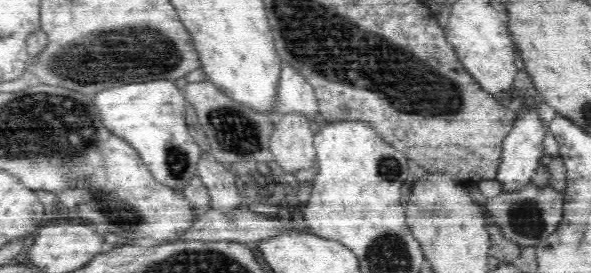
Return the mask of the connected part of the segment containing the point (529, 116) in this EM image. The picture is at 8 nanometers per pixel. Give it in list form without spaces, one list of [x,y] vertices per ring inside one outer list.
[[[523,109],[517,117],[511,132],[503,139],[501,144],[501,156],[497,172],[493,176],[493,181],[497,181],[501,192],[517,193],[521,189],[531,184],[531,178],[535,170],[541,164],[539,159],[543,154],[543,137],[546,128],[541,125],[541,119],[535,115],[535,111]]]

